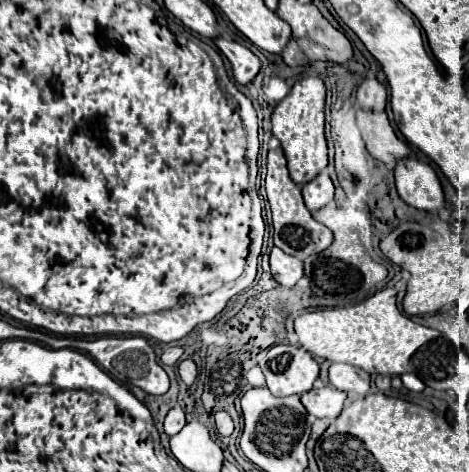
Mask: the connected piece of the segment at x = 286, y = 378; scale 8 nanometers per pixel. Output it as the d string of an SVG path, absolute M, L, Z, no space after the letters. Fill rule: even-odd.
M275 345L261 355L259 365L275 397L303 395L319 377L319 363L303 347Z

